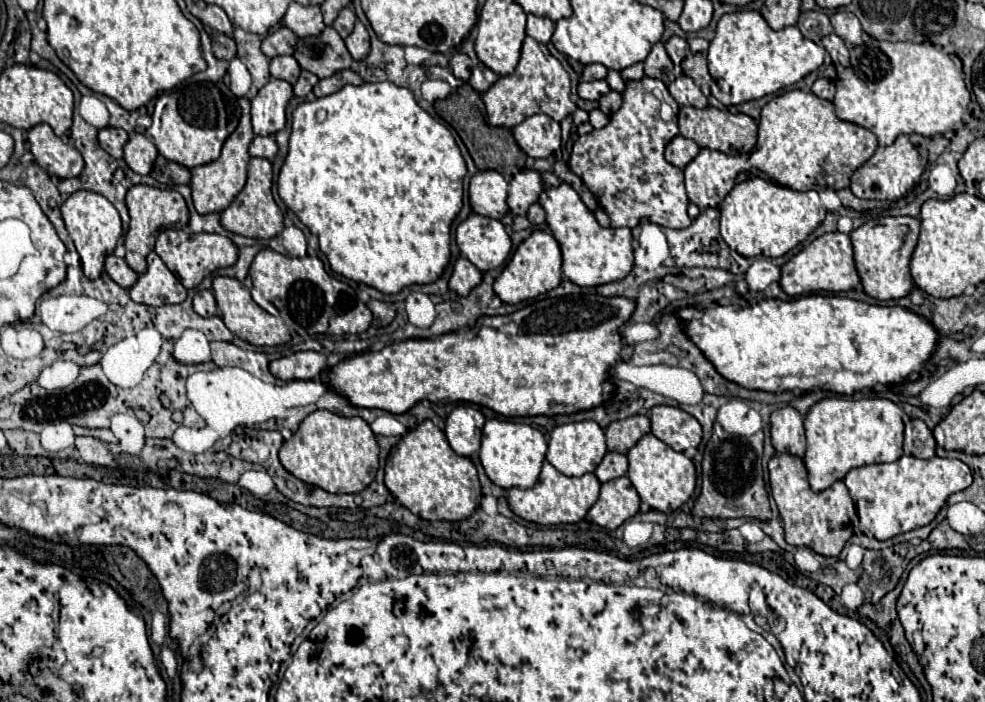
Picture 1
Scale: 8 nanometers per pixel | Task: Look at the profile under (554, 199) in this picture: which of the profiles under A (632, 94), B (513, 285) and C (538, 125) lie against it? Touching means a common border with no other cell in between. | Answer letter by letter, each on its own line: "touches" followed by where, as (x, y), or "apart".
A: touches (621, 226)
B: touches (559, 248)
C: apart

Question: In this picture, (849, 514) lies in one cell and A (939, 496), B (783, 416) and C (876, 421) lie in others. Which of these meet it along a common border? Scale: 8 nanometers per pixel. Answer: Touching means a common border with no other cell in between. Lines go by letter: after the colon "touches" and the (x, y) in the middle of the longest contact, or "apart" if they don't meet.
A: touches (852, 502)
B: touches (789, 454)
C: touches (806, 475)

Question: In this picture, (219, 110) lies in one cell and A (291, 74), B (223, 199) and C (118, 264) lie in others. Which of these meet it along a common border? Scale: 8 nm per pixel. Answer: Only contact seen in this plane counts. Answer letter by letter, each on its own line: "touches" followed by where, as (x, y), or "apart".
A: apart
B: touches (221, 149)
C: apart

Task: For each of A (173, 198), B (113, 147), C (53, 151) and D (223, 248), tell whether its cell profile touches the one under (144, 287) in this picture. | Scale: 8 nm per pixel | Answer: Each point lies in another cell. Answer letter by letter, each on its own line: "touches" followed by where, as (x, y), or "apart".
A: touches (146, 262)
B: apart
C: apart
D: touches (170, 270)

